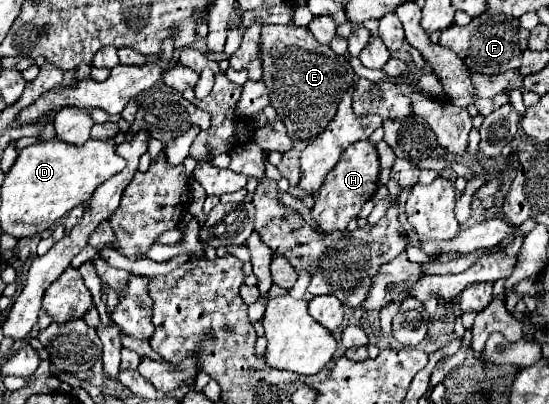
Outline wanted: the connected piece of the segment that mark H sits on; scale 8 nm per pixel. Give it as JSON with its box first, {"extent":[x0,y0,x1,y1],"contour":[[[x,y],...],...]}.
{"extent":[311,139,379,233],"contour":[[[369,139],[351,143],[343,151],[343,155],[341,155],[339,163],[333,167],[333,171],[329,171],[329,175],[325,177],[325,183],[321,185],[319,193],[315,195],[315,205],[311,209],[311,217],[315,219],[319,229],[323,233],[347,229],[347,223],[357,217],[357,213],[361,211],[361,205],[373,197],[373,193],[377,189],[377,181],[379,181],[377,175],[379,175],[377,145],[371,143]]]}

